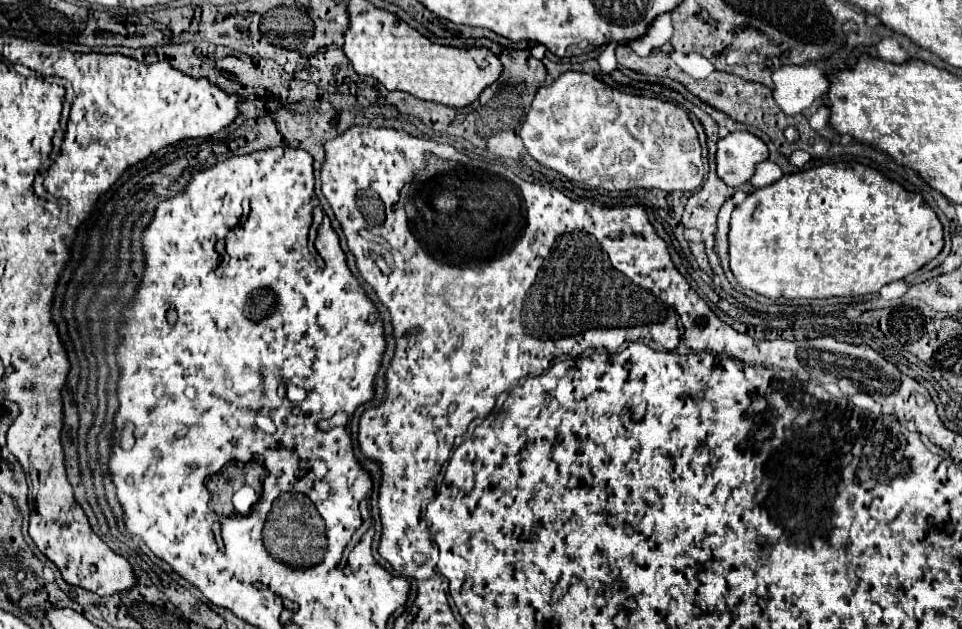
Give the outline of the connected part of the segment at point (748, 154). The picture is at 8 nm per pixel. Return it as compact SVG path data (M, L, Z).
M730 132L718 140L716 172L728 186L740 186L754 174L754 166L768 158L766 144L750 132Z

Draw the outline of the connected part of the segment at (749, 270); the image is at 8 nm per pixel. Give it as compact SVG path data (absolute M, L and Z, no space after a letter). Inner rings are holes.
M836 162L836 164L824 164L824 166L816 166L804 172L796 172L796 174L784 174L778 182L758 188L754 192L750 192L746 196L746 200L742 204L738 204L732 212L732 220L730 220L730 232L728 232L728 256L730 256L730 270L734 274L734 278L738 280L738 284L742 288L754 290L762 296L768 298L830 298L841 296L864 296L866 294L874 294L878 292L882 286L886 286L888 282L894 280L902 280L908 274L916 272L918 268L922 268L924 264L928 264L932 258L938 256L938 252L944 246L944 236L942 236L942 224L938 220L938 216L934 214L934 210L924 202L924 198L920 194L908 192L904 190L898 182L886 178L882 172L868 168L864 164L846 164L846 162Z

